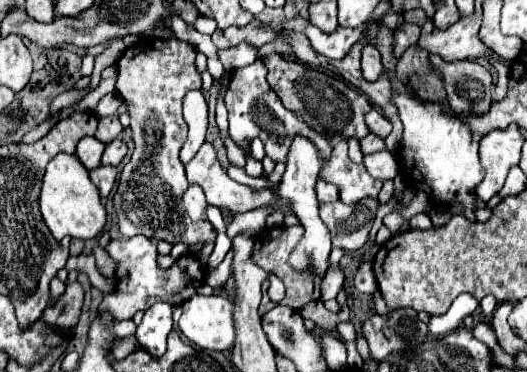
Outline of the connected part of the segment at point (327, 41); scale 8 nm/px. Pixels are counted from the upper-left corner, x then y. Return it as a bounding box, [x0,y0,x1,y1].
[304,24,366,58]

